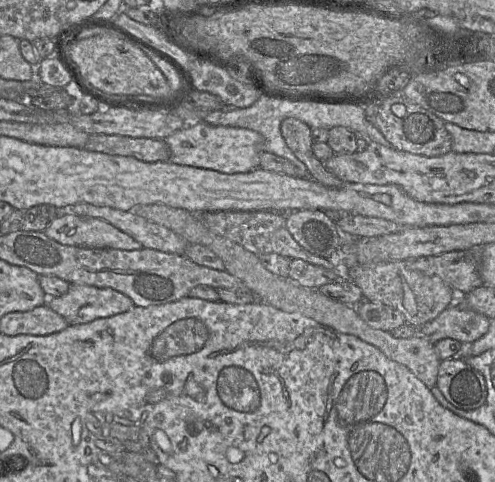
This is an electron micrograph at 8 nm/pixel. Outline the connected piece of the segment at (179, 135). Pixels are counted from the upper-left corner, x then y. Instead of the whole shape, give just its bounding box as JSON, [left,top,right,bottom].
[164,122,267,174]

